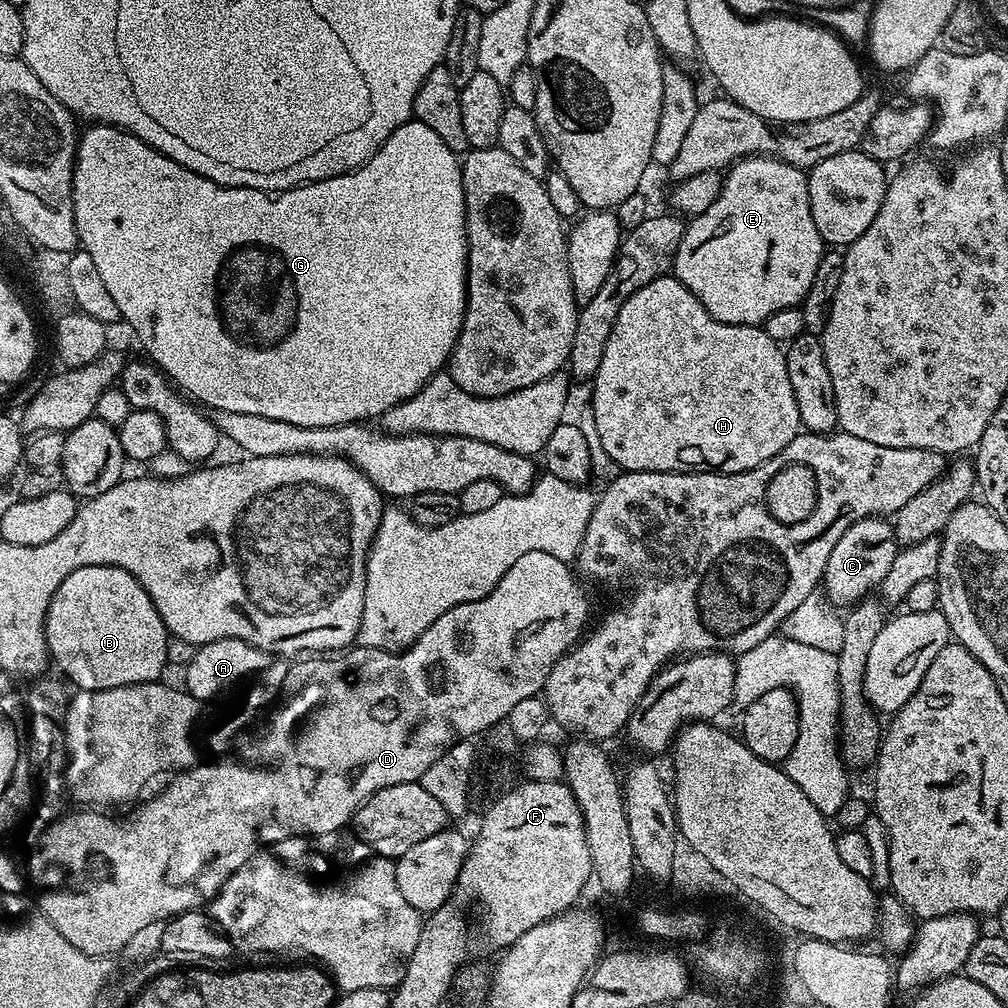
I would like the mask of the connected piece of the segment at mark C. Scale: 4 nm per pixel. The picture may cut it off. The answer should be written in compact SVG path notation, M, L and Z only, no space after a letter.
M868 516L865 520L854 522L854 526L850 526L842 538L838 538L834 550L830 550L822 581L822 592L824 588L823 595L829 605L837 604L840 610L844 610L879 589L898 551L893 525L886 521L879 516Z

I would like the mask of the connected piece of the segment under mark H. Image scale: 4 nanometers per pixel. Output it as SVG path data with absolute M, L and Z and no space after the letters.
M672 274L659 276L654 282L642 286L642 290L626 298L622 310L618 310L618 318L612 324L610 342L606 342L606 354L602 354L602 362L598 366L592 386L592 420L596 423L596 436L600 439L600 448L617 464L617 469L626 472L745 472L774 458L778 450L776 435L779 432L779 443L786 445L802 428L798 402L790 386L785 349L767 336L763 327L727 324L714 319L704 309L702 302L694 298L688 287Z

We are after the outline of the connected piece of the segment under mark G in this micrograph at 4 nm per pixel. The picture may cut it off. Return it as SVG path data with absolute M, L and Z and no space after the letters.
M413 118L407 120L402 126L398 126L398 130L394 130L394 134L390 134L390 138L386 138L384 145L362 167L354 169L353 172L325 180L315 180L313 184L299 184L297 188L287 188L285 192L273 194L257 188L226 188L222 184L215 184L210 178L200 176L197 172L191 172L186 166L166 158L157 148L150 147L137 136L131 136L129 132L124 132L120 128L96 124L88 126L85 132L83 129L76 146L76 169L72 172L72 201L74 202L76 233L80 236L79 247L86 254L90 254L90 258L94 258L94 267L98 269L98 275L102 277L106 290L110 290L121 317L126 324L128 320L129 326L136 331L141 346L148 351L147 359L155 364L181 393L187 394L193 401L199 402L208 410L217 408L223 412L258 414L307 428L335 428L338 424L367 421L367 416L383 417L384 413L390 411L396 404L416 395L427 384L429 378L435 376L452 359L452 351L464 325L464 305L468 299L466 287L468 282L468 235L464 225L464 187L462 186L460 165L461 161L458 159L457 153L452 152L450 146L446 146L446 142L442 142L442 138L438 138L438 134L434 134L434 130L430 130L430 126Z

